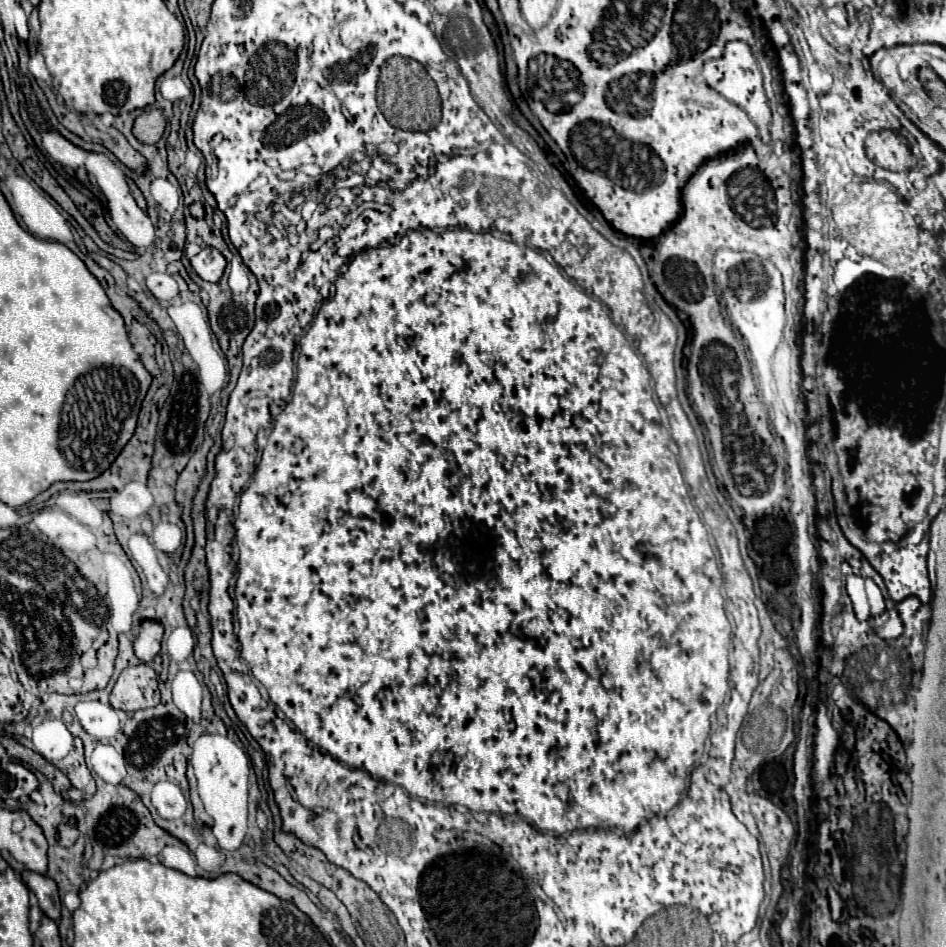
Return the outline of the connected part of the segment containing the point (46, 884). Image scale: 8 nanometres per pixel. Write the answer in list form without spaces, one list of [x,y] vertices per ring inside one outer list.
[[[24,869],[22,871],[22,881],[28,885],[28,889],[34,891],[34,895],[38,897],[40,909],[44,915],[48,915],[50,919],[58,921],[60,919],[60,895],[58,895],[58,885],[54,879],[50,879],[48,875],[40,875],[36,871]]]

